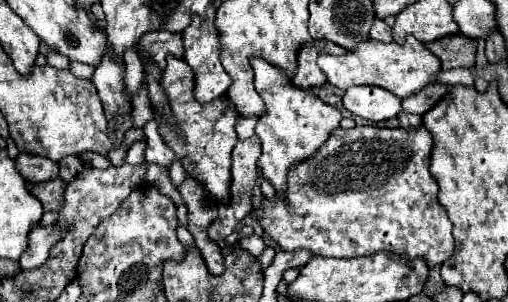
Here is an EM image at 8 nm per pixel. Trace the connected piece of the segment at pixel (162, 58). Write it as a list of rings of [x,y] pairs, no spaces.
[[[156,30],[156,32],[144,34],[134,48],[136,48],[144,66],[146,66],[146,62],[152,62],[158,68],[166,66],[168,54],[182,58],[182,52],[184,52],[182,36],[166,32],[166,30]]]

